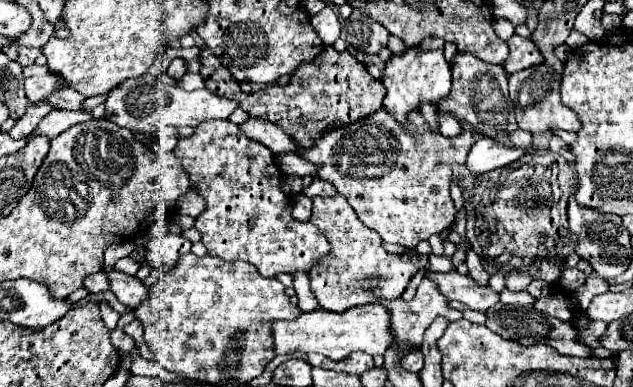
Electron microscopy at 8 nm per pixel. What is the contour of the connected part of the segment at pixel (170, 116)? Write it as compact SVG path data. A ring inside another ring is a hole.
M143 74L139 78L129 78L129 80L121 82L107 94L103 104L105 104L103 118L115 122L117 126L129 128L133 136L137 136L137 134L151 136L165 126L175 126L175 128L193 126L195 128L205 120L229 118L229 114L237 108L237 104L233 100L219 98L213 92L209 92L207 88L187 92L179 86L165 86L159 78L153 78L151 74Z

